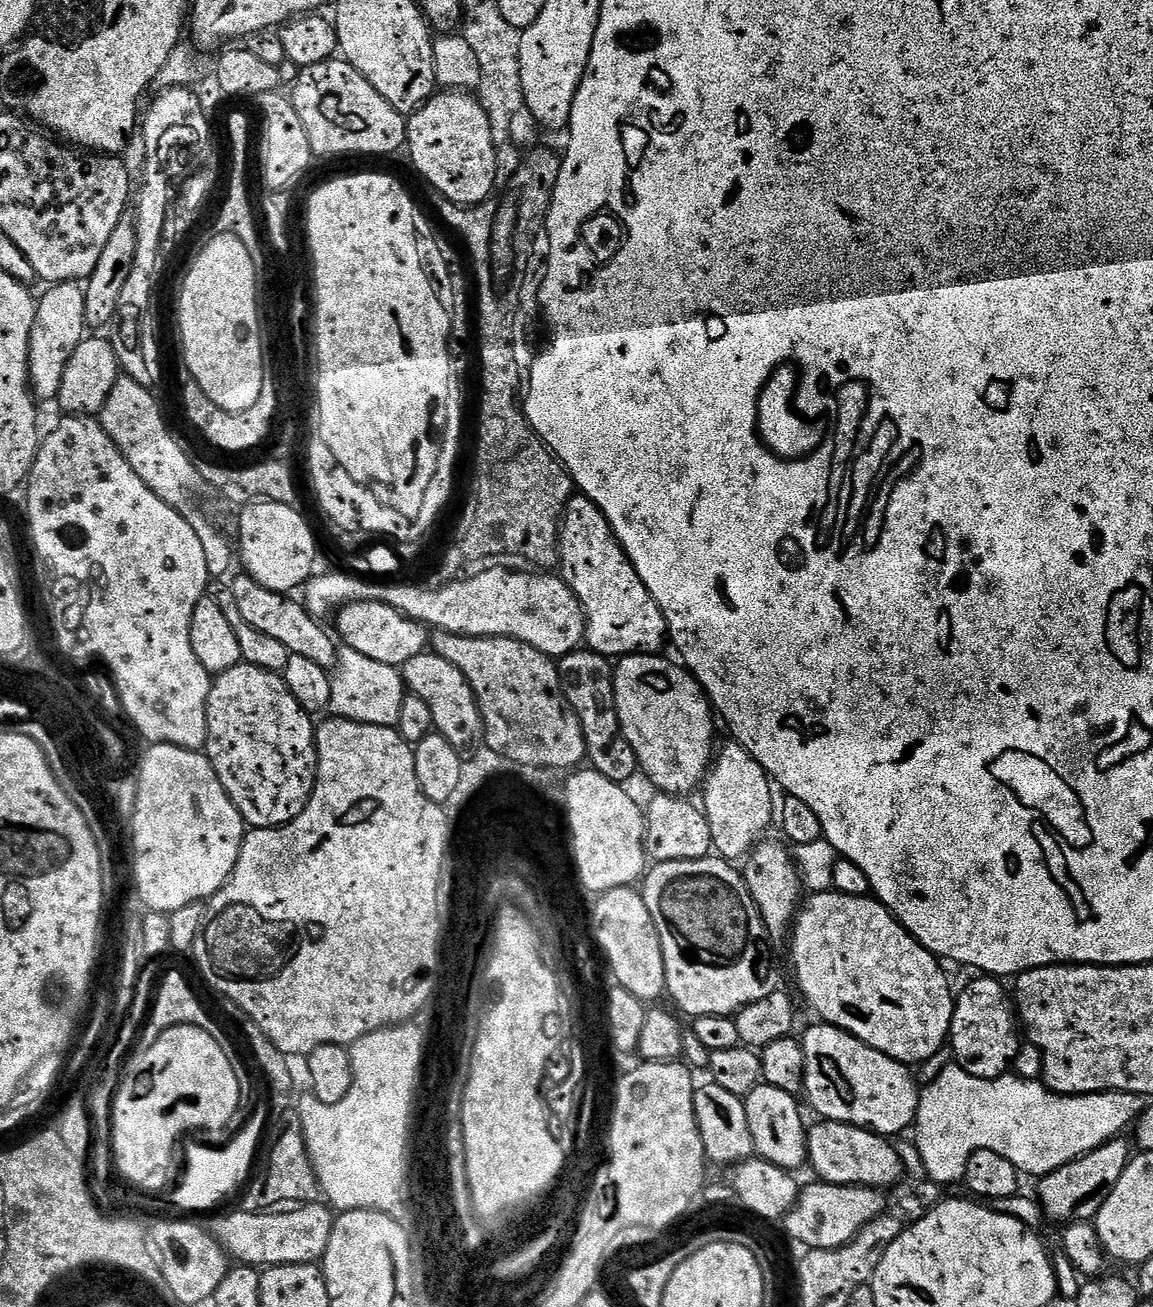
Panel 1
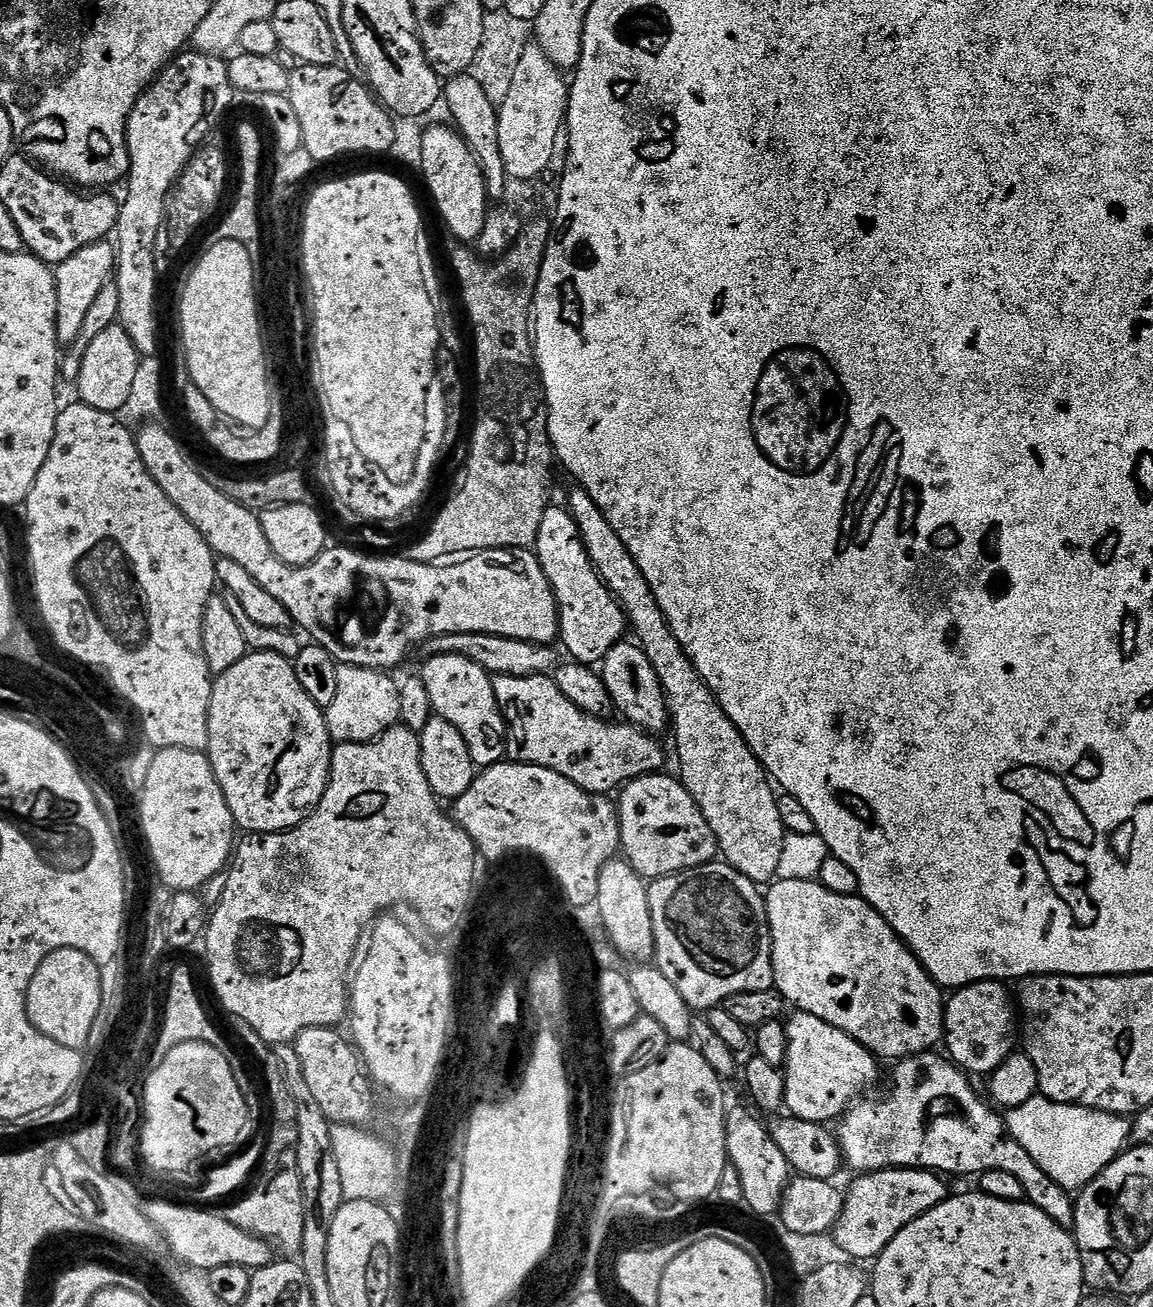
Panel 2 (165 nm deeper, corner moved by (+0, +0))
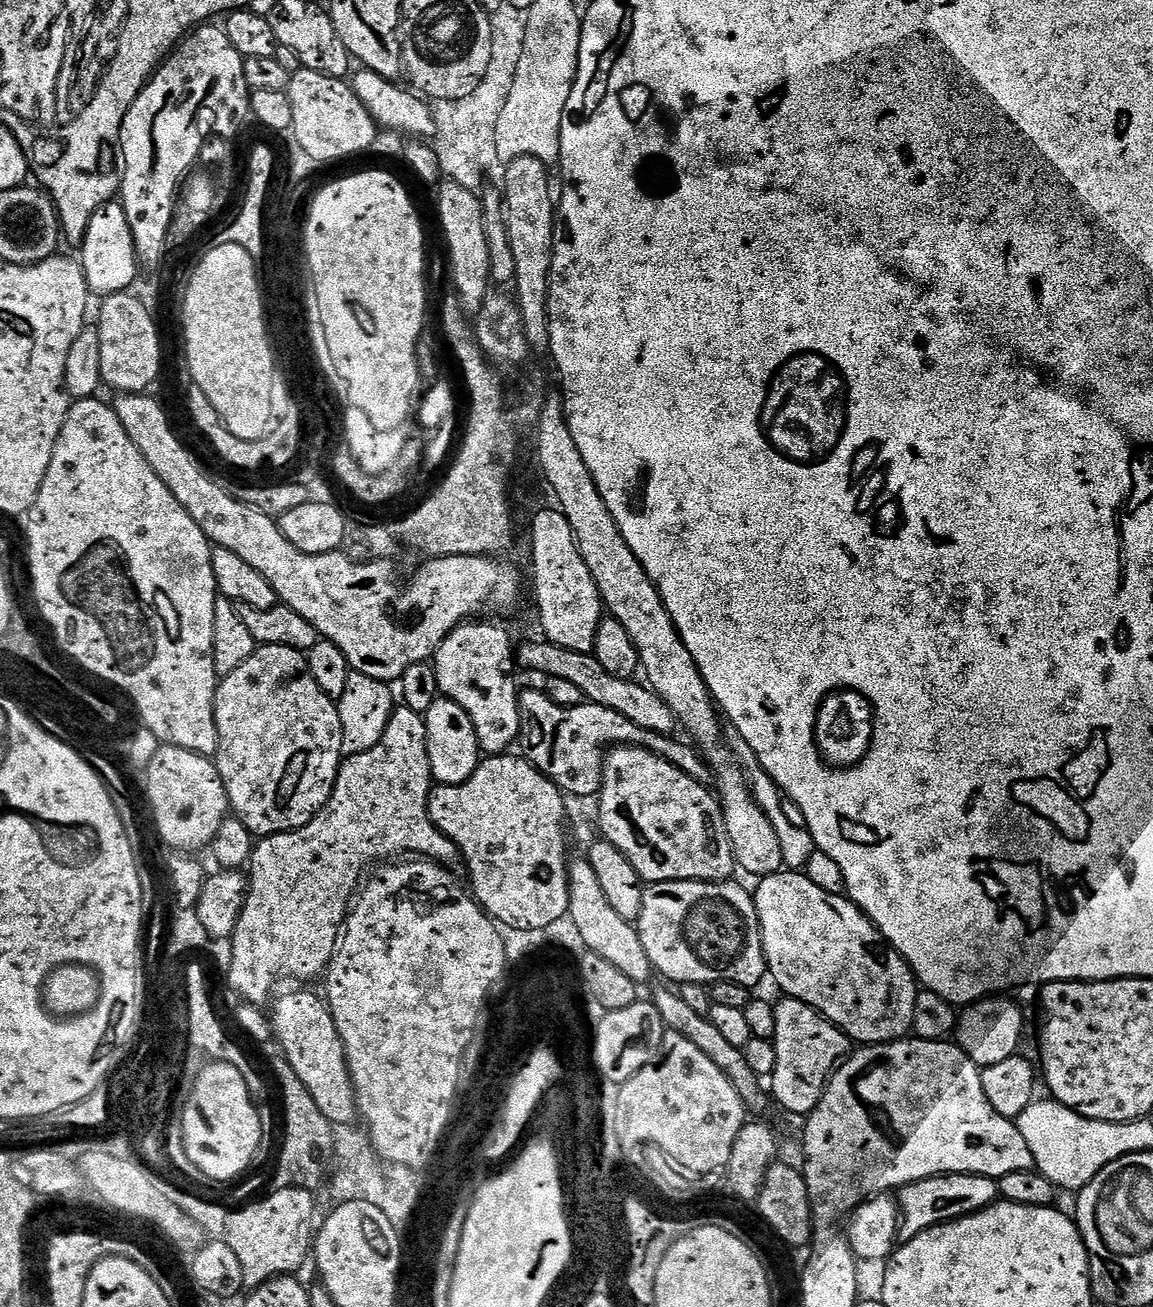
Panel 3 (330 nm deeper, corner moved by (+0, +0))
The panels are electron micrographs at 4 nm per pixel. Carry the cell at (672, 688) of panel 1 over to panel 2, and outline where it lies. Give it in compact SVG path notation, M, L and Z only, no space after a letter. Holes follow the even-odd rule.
M621 642L615 644L602 661L602 675L606 690L610 690L615 711L620 712L625 721L644 729L646 732L660 734L670 724L668 699L664 696L664 688L658 680L654 666L650 666L650 658L640 648L639 643Z

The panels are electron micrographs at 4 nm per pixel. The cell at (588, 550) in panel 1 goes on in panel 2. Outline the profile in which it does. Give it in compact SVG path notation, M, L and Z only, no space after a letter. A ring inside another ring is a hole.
M549 506L546 514L542 514L542 526L538 526L534 551L556 596L560 615L559 643L564 643L565 650L572 655L569 657L575 663L599 665L609 650L625 639L626 617L620 603L590 562L578 526L567 507Z

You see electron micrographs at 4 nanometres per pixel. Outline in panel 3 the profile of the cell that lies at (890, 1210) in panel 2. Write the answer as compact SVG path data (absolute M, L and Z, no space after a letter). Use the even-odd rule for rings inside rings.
M950 1172L947 1176L931 1176L925 1180L910 1182L898 1192L900 1205L899 1243L905 1244L918 1238L918 1234L922 1234L928 1228L980 1212L983 1208L997 1203L997 1200L998 1184L989 1176Z

